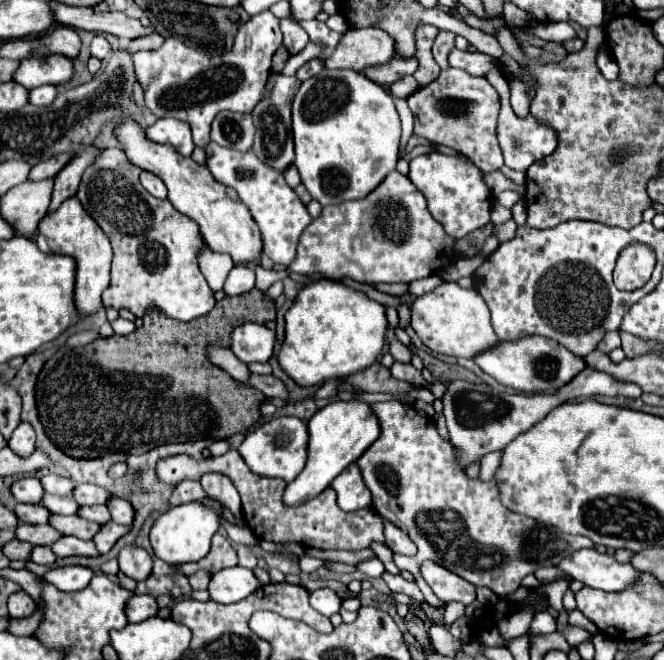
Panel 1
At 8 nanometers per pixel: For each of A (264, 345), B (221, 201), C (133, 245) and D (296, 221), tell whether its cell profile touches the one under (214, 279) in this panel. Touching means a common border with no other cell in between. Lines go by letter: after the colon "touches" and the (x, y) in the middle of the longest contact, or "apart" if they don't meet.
A: apart
B: touches (221, 252)
C: touches (201, 271)
D: apart

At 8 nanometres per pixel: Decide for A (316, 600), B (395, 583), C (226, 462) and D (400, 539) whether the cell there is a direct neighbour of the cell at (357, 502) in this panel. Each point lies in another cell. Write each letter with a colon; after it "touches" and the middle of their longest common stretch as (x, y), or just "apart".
A: apart
B: apart
C: touches (340, 507)
D: apart

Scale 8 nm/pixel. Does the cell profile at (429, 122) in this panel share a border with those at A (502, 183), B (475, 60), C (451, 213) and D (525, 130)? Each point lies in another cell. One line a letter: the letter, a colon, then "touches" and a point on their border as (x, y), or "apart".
A: touches (491, 172)
B: touches (466, 71)
C: touches (473, 163)
D: touches (497, 118)

